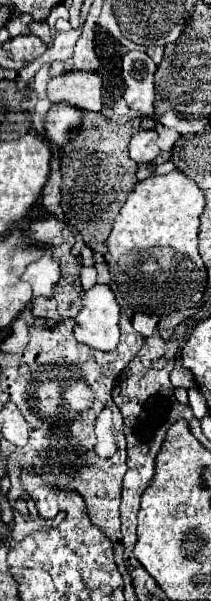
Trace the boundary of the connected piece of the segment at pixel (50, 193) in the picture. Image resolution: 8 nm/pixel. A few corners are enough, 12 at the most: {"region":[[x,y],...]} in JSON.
{"region":[[58,170],[50,172],[42,188],[42,204],[58,220],[64,220],[60,208]]}

